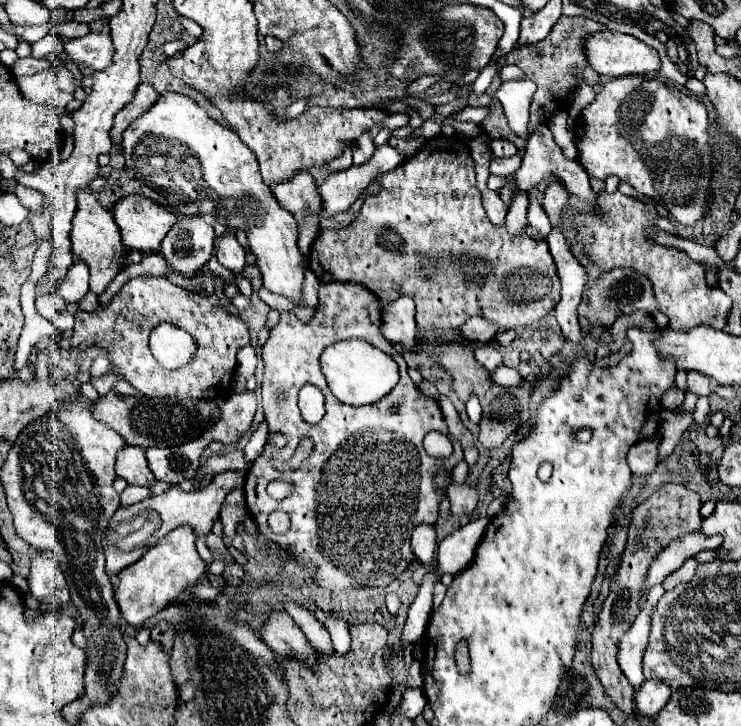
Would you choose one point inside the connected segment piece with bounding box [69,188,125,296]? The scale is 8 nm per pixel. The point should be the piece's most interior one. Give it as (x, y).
(95, 240)

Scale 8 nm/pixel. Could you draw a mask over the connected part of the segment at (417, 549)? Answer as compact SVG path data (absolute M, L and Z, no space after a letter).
M419 524L413 530L413 536L411 536L411 550L415 552L417 560L423 562L423 564L427 564L427 566L433 566L435 548L437 548L435 528L429 526L429 524Z

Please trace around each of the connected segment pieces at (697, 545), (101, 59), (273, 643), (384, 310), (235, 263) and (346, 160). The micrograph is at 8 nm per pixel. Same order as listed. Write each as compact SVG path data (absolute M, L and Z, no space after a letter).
M701 530L695 532L687 532L679 538L675 538L667 548L663 548L659 552L659 556L653 560L649 574L647 574L647 588L645 592L655 586L661 584L665 580L665 576L669 576L673 570L677 570L687 558L697 556L701 550L717 550L721 546L721 536L705 536Z
M89 32L83 38L65 38L63 48L73 62L91 66L93 70L103 70L107 64L113 64L111 60L115 48L111 44L109 32L101 32L101 34Z
M273 612L267 618L261 640L281 658L297 658L303 664L315 666L317 652L287 612Z
M409 296L397 298L393 304L379 304L381 308L381 332L391 344L401 344L413 352L417 346L415 326L415 302Z
M223 234L219 240L219 246L215 248L215 256L221 266L231 270L233 274L243 272L245 268L245 248L237 242L233 234Z
M345 142L343 144L345 146L345 150L341 152L341 156L337 156L335 160L331 160L327 166L333 170L333 172L339 172L339 170L347 170L353 162L351 162L351 146Z

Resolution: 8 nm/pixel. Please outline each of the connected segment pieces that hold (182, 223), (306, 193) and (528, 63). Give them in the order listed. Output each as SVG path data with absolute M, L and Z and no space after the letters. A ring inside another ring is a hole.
M201 216L183 218L163 238L161 254L177 274L195 278L195 274L209 262L213 254L213 240L213 226Z
M299 172L293 176L289 182L277 184L271 188L277 202L291 212L293 216L303 216L303 214L315 214L321 212L321 194L317 192L317 184L309 172Z
M561 16L557 20L557 24L551 28L549 36L537 44L531 44L531 46L519 46L515 48L513 52L509 52L505 58L499 60L499 68L507 66L507 64L515 64L523 70L525 78L533 80L537 84L537 92L533 96L533 102L531 102L531 124L529 124L529 132L535 132L537 126L541 124L547 124L549 118L557 112L557 110L563 110L569 106L569 100L573 96L573 90L577 90L577 86L583 82L583 84L589 84L589 86L597 86L601 84L601 78L599 74L589 68L587 60L585 60L585 48L583 48L583 38L589 34L589 32L595 32L595 30L603 30L603 26L599 26L597 22L589 20L589 18L567 18L567 16ZM571 68L579 68L581 70L581 80L571 72Z

